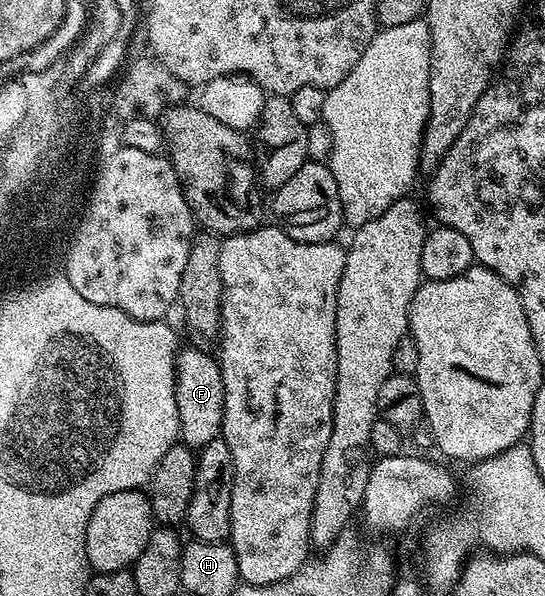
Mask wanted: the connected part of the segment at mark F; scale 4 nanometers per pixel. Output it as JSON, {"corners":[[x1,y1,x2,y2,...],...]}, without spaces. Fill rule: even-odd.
{"corners":[[183,348,174,366,174,386,176,387,176,407,178,408,178,436,181,444,189,445,197,451,208,443,219,440,224,419,224,379,213,352,205,353,205,348]]}

